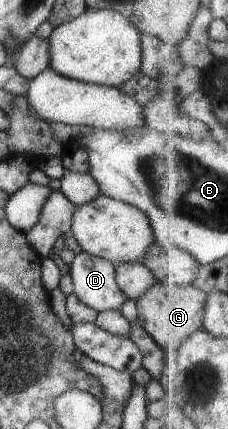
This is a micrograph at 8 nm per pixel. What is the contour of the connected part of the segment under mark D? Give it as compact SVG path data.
M82 251L70 264L70 276L80 302L94 310L119 310L128 299L116 282L116 266L111 260Z

